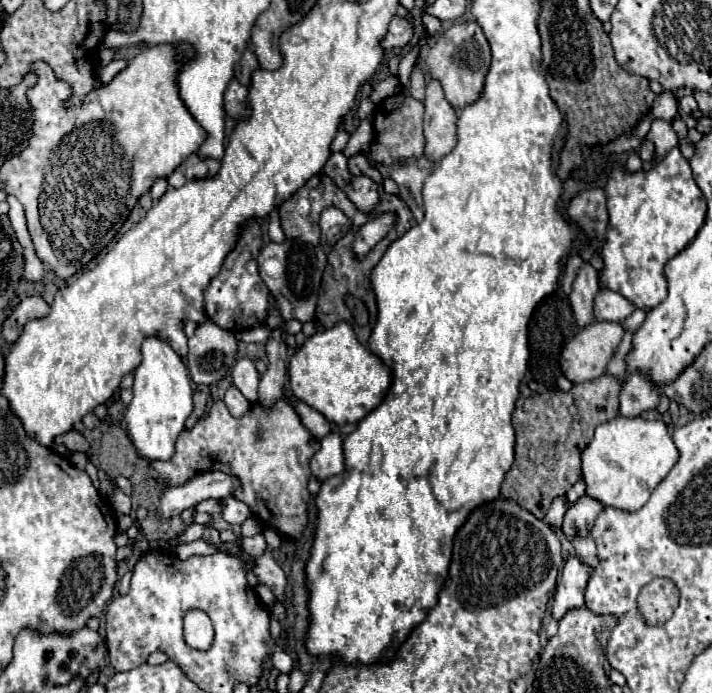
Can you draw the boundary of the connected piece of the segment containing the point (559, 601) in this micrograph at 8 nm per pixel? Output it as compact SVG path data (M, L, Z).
M571 555L565 561L561 581L557 585L553 607L551 607L551 613L555 619L561 619L569 609L585 605L583 595L585 595L589 575L591 575L591 567L585 565L577 555Z

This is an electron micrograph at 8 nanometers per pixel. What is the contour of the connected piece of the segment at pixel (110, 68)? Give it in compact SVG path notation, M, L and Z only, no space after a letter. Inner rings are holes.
M113 59L103 71L101 71L101 83L103 85L107 85L121 69L125 69L125 65L127 65L127 61L119 61L119 59Z

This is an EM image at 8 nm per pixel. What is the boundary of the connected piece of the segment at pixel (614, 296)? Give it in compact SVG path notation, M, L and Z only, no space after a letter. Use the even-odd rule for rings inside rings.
M601 289L595 297L595 319L597 321L623 321L635 311L635 305L627 301L621 293L611 289Z

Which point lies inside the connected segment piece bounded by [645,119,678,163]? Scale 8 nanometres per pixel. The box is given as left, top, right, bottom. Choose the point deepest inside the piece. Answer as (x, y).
(661, 132)

